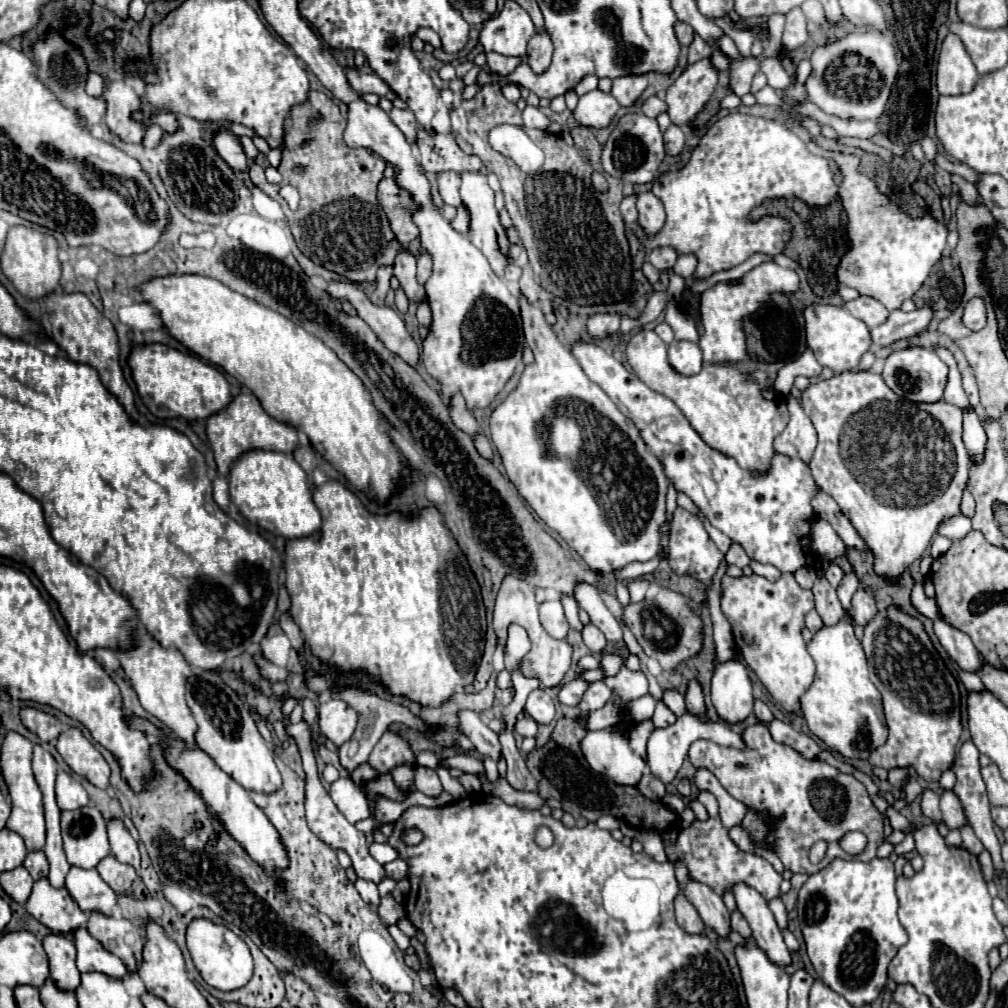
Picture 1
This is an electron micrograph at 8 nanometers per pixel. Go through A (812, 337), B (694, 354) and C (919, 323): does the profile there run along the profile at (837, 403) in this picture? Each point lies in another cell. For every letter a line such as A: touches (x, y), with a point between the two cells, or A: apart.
A: touches (845, 370)
B: apart
C: apart

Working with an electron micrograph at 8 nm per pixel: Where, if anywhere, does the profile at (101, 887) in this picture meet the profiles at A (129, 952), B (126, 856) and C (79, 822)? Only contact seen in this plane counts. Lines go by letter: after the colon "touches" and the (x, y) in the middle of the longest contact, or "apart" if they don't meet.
A: touches (101, 913)
B: apart
C: touches (82, 867)

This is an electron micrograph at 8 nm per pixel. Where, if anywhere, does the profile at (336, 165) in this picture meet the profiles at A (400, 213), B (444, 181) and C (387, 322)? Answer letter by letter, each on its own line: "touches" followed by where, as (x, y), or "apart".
A: touches (386, 215)
B: apart
C: touches (354, 282)

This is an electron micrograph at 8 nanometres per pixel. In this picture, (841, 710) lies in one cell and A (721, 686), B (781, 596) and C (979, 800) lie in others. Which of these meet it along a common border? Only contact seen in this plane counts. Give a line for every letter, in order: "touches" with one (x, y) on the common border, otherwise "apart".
A: apart
B: touches (813, 676)
C: apart

